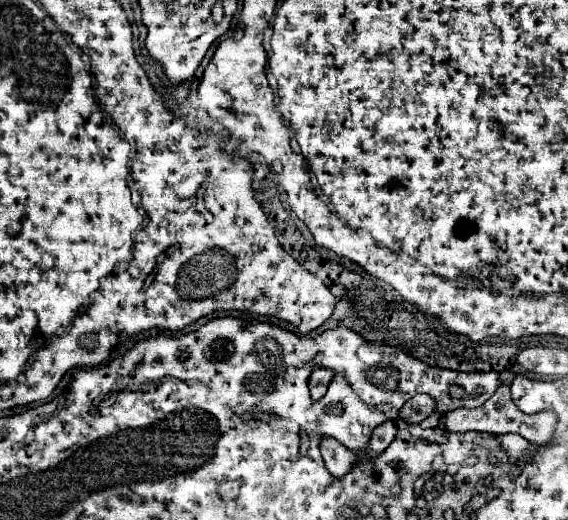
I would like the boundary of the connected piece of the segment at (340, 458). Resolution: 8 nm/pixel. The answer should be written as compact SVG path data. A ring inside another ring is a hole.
M324 439L324 443L320 445L326 469L334 475L334 477L344 477L351 467L357 462L357 456L346 449L336 439Z

